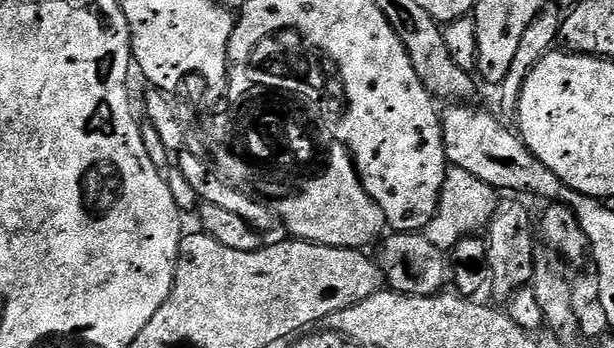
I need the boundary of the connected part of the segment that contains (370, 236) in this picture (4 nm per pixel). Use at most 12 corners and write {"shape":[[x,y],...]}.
{"shape":[[344,141],[275,208],[294,239],[348,250],[386,233]]}

